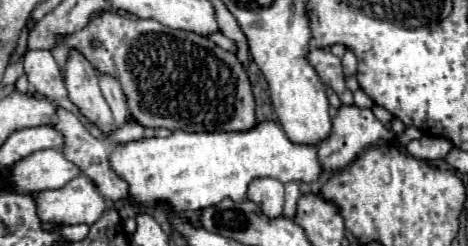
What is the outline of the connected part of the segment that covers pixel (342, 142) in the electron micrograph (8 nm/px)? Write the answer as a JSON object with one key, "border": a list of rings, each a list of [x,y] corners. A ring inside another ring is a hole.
{"border":[[[342,105],[336,113],[336,117],[332,119],[332,133],[318,145],[318,159],[322,163],[324,171],[334,171],[334,169],[342,169],[346,165],[350,165],[356,155],[370,147],[381,142],[398,142],[401,147],[405,147],[411,140],[419,139],[423,136],[423,132],[416,127],[407,127],[406,130],[396,135],[387,130],[370,109],[358,109],[356,105]]]}

